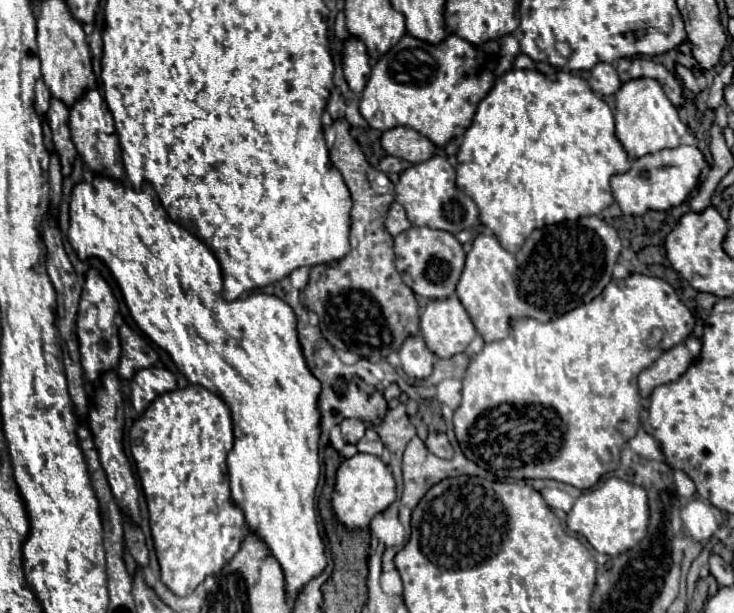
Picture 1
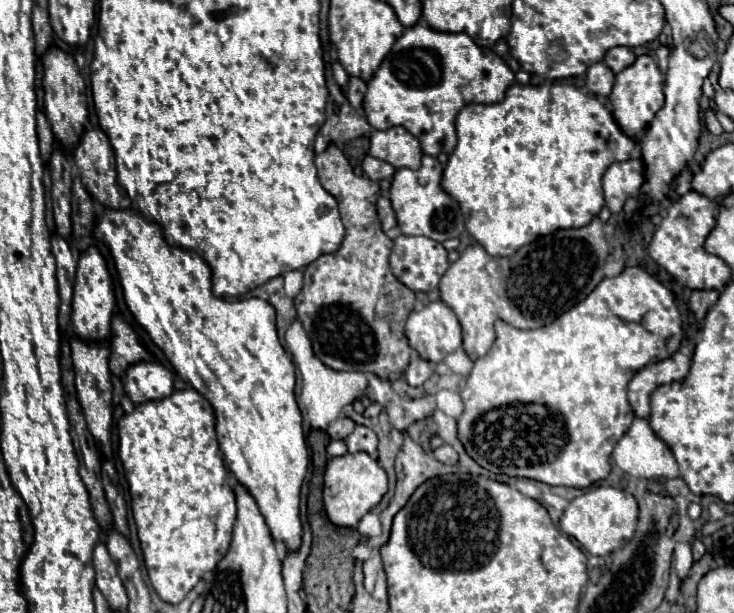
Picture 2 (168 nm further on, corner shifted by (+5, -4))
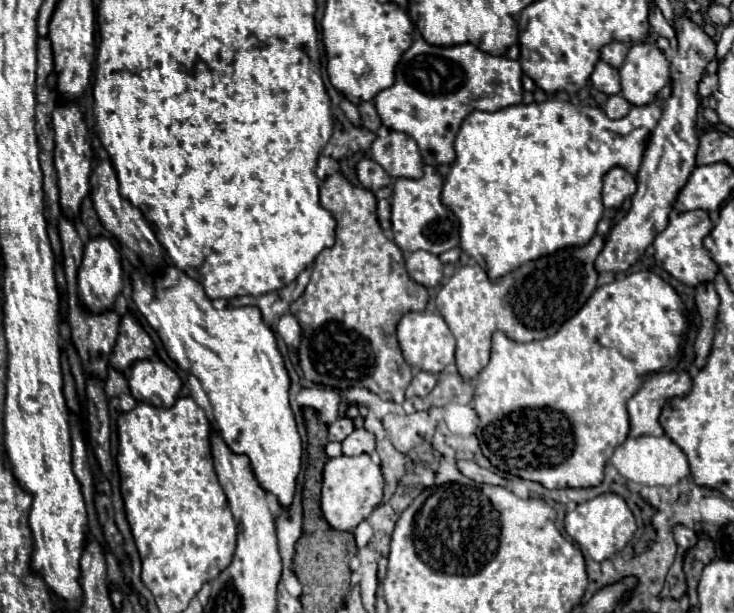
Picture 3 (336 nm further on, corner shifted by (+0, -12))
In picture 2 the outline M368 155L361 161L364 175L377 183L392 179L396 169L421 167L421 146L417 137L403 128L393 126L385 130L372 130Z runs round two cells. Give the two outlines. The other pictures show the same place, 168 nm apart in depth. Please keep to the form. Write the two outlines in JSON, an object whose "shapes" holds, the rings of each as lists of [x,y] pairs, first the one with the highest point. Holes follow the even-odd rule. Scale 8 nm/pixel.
{"shapes":[[[[393,126],[385,130],[372,130],[368,155],[392,164],[393,168],[409,168],[417,170],[421,167],[421,146],[417,137],[403,128]]],[[[365,155],[365,158],[361,161],[361,168],[367,178],[377,183],[384,179],[392,179],[396,171],[392,164],[388,164],[384,160],[378,160],[371,155]]]]}

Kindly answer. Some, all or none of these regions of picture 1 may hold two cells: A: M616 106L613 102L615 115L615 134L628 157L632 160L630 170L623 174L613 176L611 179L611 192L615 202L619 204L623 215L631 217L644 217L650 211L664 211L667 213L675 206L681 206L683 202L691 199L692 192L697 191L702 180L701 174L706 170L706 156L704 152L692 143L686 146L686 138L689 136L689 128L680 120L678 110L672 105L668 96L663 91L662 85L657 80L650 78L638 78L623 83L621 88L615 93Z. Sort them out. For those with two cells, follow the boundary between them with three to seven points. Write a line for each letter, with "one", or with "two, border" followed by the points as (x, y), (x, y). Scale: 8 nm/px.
A: two, border (684, 141), (675, 147), (659, 149), (632, 160)

